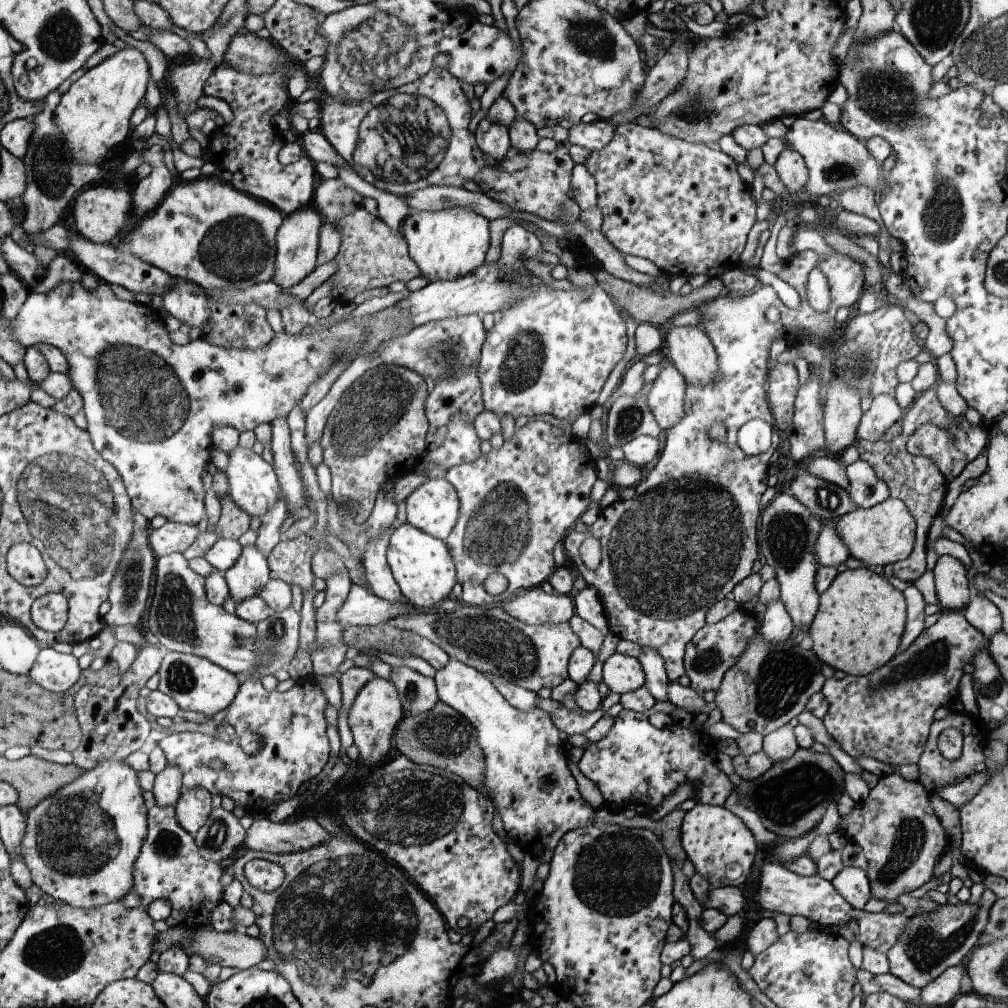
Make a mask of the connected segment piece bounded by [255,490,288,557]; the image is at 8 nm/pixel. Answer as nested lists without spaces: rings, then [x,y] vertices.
[[[281,490],[279,504],[261,518],[260,530],[255,541],[255,545],[268,557],[280,542],[280,528],[284,519],[287,518],[286,512],[288,512],[288,506],[286,506]]]

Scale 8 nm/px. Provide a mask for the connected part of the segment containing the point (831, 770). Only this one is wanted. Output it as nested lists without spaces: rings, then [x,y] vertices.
[[[799,747],[792,758],[773,763],[772,768],[756,780],[735,778],[734,785],[736,788],[732,800],[746,808],[755,810],[761,817],[762,824],[781,839],[800,838],[814,830],[824,818],[828,808],[845,793],[844,773],[840,764],[836,762],[829,752],[818,753]]]

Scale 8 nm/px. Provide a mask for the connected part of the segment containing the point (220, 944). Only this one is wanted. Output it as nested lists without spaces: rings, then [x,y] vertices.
[[[171,928],[164,932],[158,933],[158,940],[155,941],[154,950],[159,954],[170,950],[171,948],[182,948],[188,956],[202,956],[206,960],[206,964],[217,964],[218,966],[230,966],[232,968],[238,968],[238,970],[243,971],[244,969],[249,969],[256,967],[259,962],[266,959],[268,956],[267,946],[258,937],[250,937],[244,934],[240,934],[240,931],[231,932],[216,932],[213,928],[208,928],[207,930],[196,929],[189,930],[184,928]]]

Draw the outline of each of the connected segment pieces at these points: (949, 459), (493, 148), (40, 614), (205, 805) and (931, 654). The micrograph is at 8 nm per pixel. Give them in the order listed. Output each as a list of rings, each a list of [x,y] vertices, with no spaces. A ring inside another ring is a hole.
[[[964,416],[953,417],[948,428],[940,428],[935,424],[924,424],[912,433],[906,441],[907,451],[917,458],[928,458],[934,461],[945,476],[946,484],[954,480],[980,454],[986,450],[987,434],[983,427],[968,422]]]
[[[484,117],[479,122],[475,133],[476,142],[479,142],[480,150],[484,150],[484,154],[492,154],[496,162],[506,158],[511,146],[507,126],[502,126],[498,122],[490,122],[490,118]]]
[[[48,593],[33,601],[31,619],[39,629],[54,634],[66,626],[68,610],[68,599],[62,593]]]
[[[205,788],[187,789],[176,802],[176,814],[179,816],[180,826],[188,834],[200,832],[206,820],[212,814],[212,794]]]
[[[951,610],[942,613],[938,621],[925,628],[906,650],[897,652],[891,662],[887,662],[874,673],[866,676],[847,675],[843,679],[831,677],[825,680],[821,693],[828,702],[828,712],[823,718],[828,734],[854,759],[871,756],[894,766],[916,765],[924,752],[929,730],[935,721],[934,712],[958,700],[964,666],[974,662],[980,648],[988,645],[989,638],[968,622],[963,611]]]

